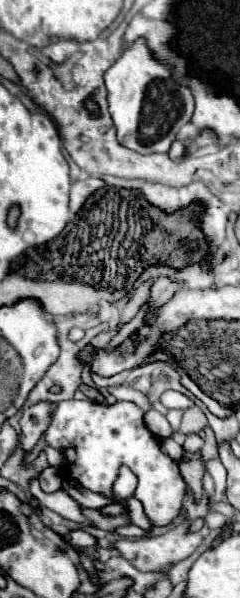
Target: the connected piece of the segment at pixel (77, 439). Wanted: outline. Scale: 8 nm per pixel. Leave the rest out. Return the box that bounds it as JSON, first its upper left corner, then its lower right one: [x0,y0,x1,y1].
[45,399,187,527]

